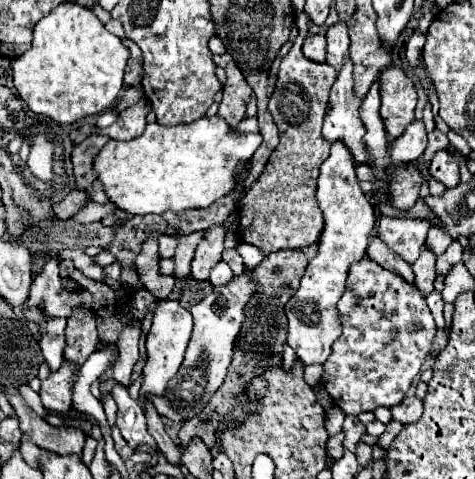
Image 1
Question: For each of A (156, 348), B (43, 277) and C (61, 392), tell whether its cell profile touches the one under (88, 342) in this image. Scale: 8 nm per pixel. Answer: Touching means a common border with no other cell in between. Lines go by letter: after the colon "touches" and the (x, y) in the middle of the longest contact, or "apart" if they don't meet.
A: apart
B: touches (78, 306)
C: touches (71, 362)

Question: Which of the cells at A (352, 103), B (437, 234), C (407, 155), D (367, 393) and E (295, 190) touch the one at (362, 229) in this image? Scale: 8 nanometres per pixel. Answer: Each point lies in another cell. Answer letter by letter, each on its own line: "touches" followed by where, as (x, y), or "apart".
A: touches (346, 148)
B: apart
C: apart
D: touches (338, 309)
E: touches (316, 189)

